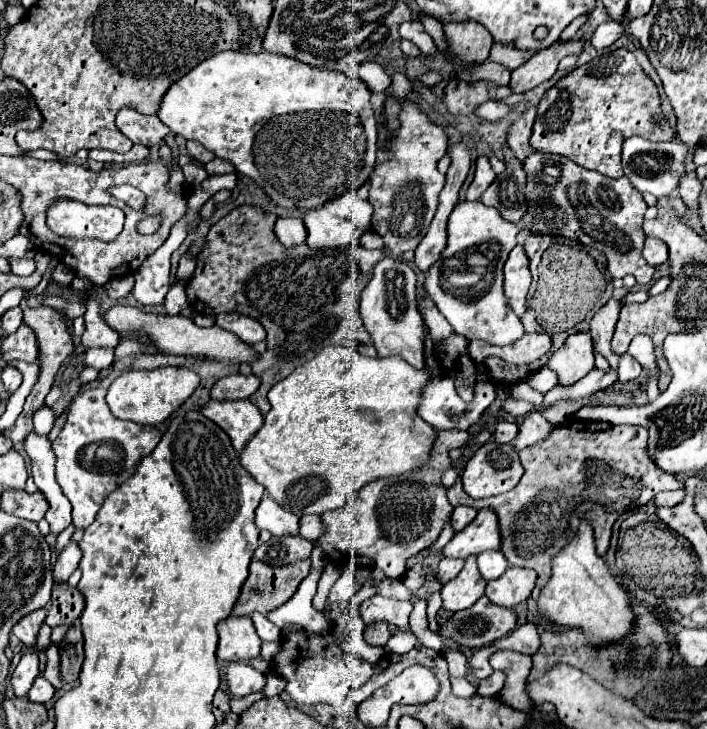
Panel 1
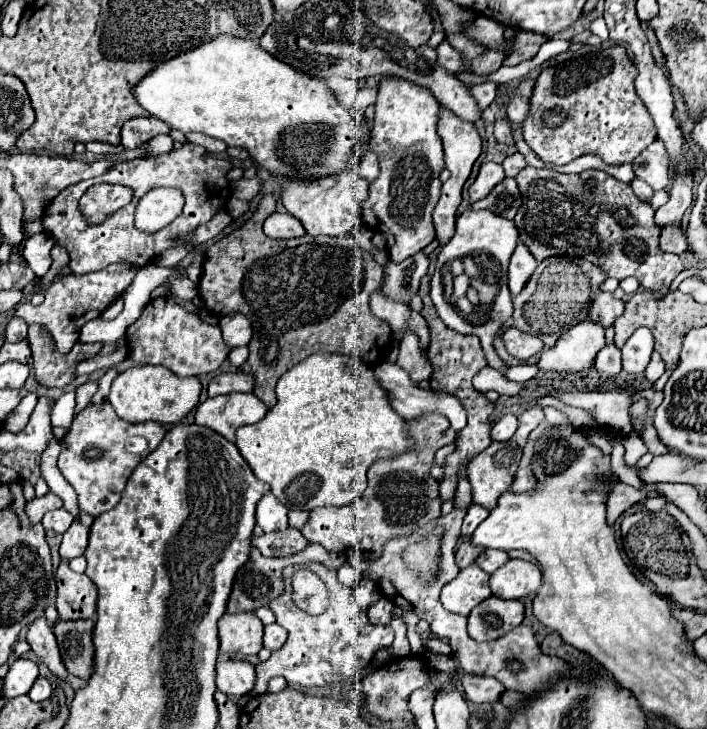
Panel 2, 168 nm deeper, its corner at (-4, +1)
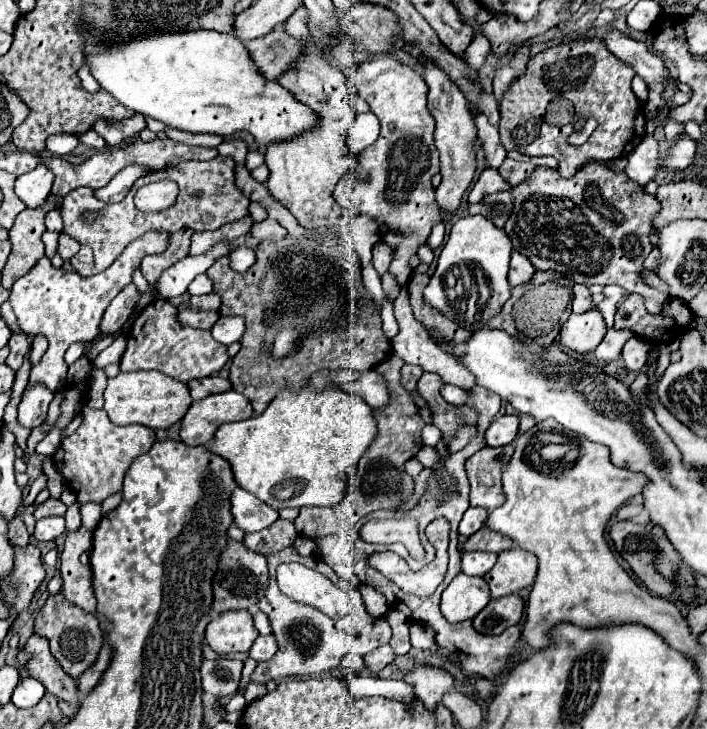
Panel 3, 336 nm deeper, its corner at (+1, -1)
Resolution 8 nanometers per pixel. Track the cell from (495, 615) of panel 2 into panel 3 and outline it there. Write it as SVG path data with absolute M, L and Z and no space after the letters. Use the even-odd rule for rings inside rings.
M517 594L489 600L489 604L473 618L473 628L479 634L501 634L509 626L519 624L523 616L523 600Z

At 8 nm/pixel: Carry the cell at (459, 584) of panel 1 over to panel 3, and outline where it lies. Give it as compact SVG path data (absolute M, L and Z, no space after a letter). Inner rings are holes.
M459 572L441 596L441 614L449 622L471 620L489 602L489 588L483 578Z

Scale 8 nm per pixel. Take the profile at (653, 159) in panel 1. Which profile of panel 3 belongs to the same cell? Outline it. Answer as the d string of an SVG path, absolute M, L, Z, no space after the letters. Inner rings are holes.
M645 136L643 142L629 154L629 164L625 174L641 184L647 186L647 182L651 182L657 174L659 168L659 142L655 140L655 136Z

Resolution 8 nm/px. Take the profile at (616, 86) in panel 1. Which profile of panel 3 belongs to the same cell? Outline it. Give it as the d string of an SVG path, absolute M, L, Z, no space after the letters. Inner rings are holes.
M597 38L561 44L561 46L549 48L545 52L533 56L527 64L527 74L517 78L513 82L513 86L509 88L509 92L503 96L503 100L499 102L499 110L501 110L499 134L501 134L503 146L507 150L519 150L521 154L527 154L527 156L553 156L553 158L557 158L561 176L565 176L565 178L573 176L587 160L615 160L615 158L627 156L629 150L641 142L642 129L644 135L646 134L646 117L643 116L643 106L631 90L633 76L635 76L635 70L629 68L623 60L617 60L617 56L607 50L605 42L597 40ZM559 100L567 100L573 104L573 110L577 112L577 120L595 118L599 122L597 130L589 136L587 144L573 146L567 142L567 138L573 132L573 124L577 120L557 120L557 116L553 118L553 114L557 114Z

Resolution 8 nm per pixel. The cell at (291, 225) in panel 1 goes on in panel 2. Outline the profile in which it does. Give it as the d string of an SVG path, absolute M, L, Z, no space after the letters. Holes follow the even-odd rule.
M270 214L264 222L264 232L270 238L300 238L304 236L304 226L292 214Z

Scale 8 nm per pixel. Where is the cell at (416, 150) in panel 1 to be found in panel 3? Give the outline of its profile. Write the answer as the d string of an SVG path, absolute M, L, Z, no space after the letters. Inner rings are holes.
M393 54L371 56L369 62L357 68L353 84L357 94L379 118L381 134L375 144L357 156L359 180L344 180L353 177L349 172L337 184L333 196L341 206L385 226L383 240L393 248L389 272L399 286L405 288L413 274L409 260L417 254L417 248L425 244L431 228L441 222L435 188L431 184L433 174L439 172L439 152L433 142L435 124L427 112L427 84L417 72L401 66Z

